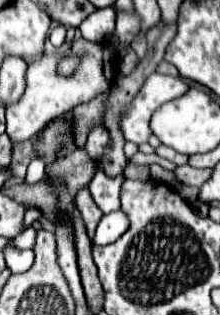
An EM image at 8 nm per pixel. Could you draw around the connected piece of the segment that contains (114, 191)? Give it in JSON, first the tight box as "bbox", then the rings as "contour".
{"bbox":[90,171,126,213],"contour":[[[100,171],[100,183],[98,181],[90,183],[92,197],[104,213],[112,213],[112,211],[120,209],[120,191],[122,191],[124,179],[126,179],[124,175],[108,177],[104,171]]]}

